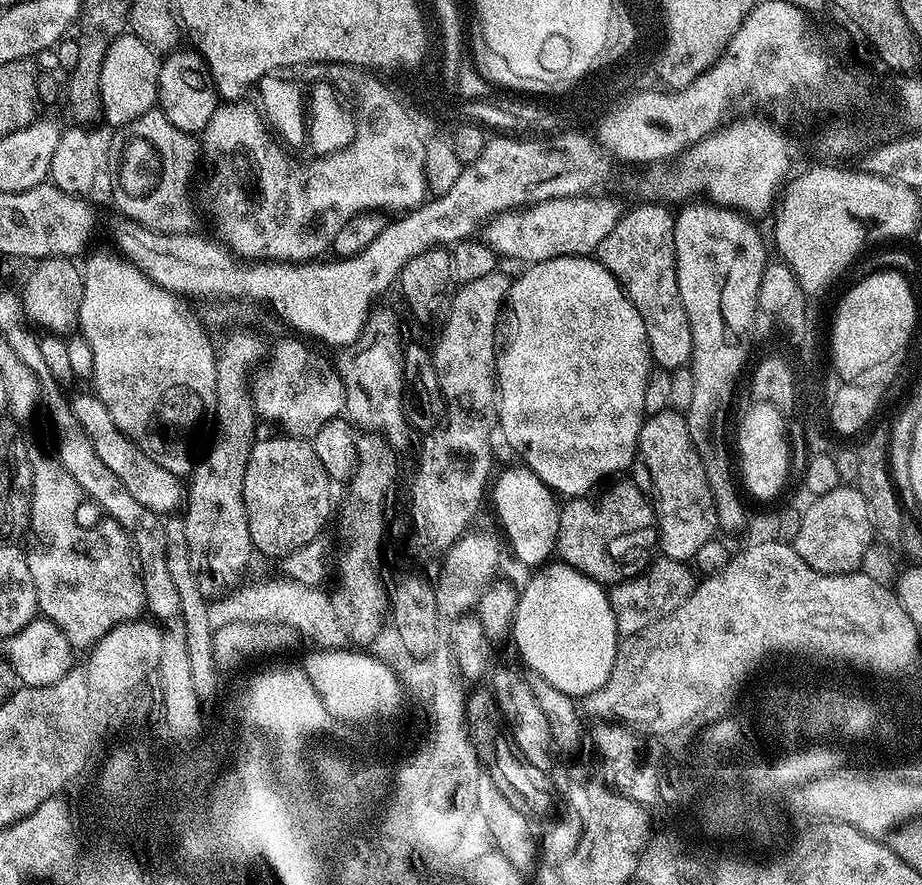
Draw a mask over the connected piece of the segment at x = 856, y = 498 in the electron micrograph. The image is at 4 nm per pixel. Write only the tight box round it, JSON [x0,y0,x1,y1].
[794,486,874,576]

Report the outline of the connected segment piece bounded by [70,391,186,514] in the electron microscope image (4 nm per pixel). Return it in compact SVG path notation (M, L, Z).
M91 391L88 392L80 392L76 397L73 395L70 403L74 410L74 418L78 418L78 422L82 422L82 430L90 434L90 442L94 442L94 451L98 453L98 458L102 458L103 464L122 481L122 486L126 486L127 492L136 501L146 506L146 510L165 514L164 512L174 511L176 507L179 509L186 496L181 477L170 474L166 466L158 466L158 462L154 462L150 454L140 449L129 436L122 434L114 418L110 418L110 410L106 410L100 397Z

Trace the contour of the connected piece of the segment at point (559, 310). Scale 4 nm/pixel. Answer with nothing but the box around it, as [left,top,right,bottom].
[496,256,654,498]

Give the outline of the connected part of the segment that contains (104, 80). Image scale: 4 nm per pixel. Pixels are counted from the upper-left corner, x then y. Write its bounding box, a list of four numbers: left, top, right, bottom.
[100,34,161,126]

